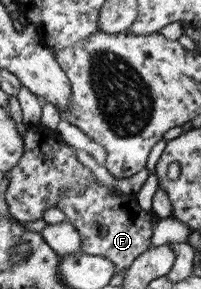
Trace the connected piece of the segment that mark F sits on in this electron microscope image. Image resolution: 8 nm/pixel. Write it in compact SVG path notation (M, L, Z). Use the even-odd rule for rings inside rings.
M96 181L89 183L84 191L75 187L65 191L55 207L61 209L67 217L66 221L78 230L81 239L80 253L109 259L115 273L128 268L141 253L150 248L153 222L159 220L152 210L140 208L136 195L108 189Z

